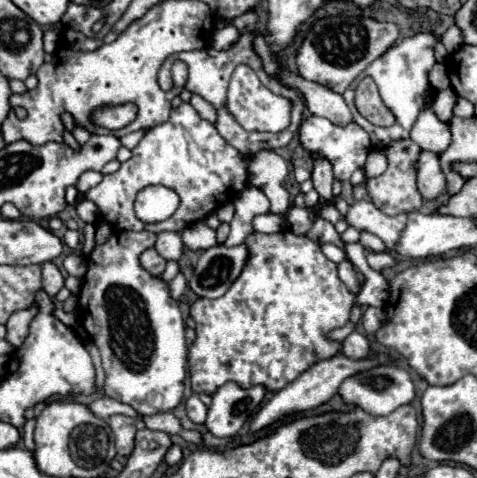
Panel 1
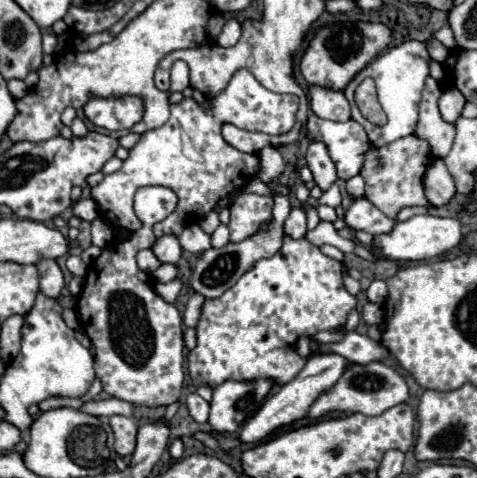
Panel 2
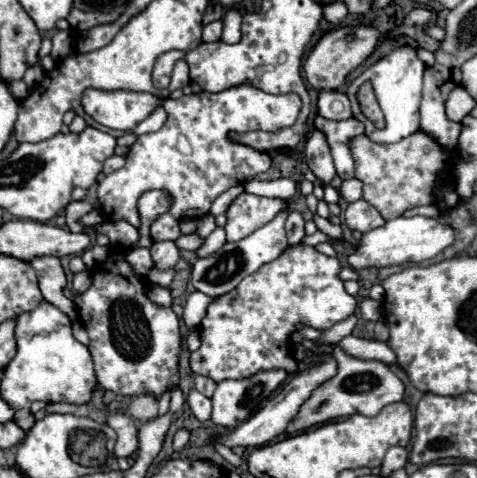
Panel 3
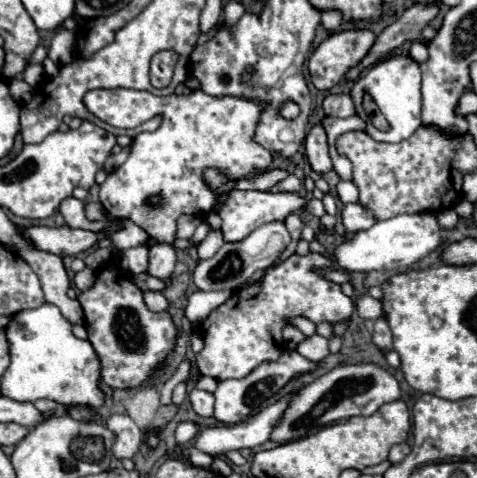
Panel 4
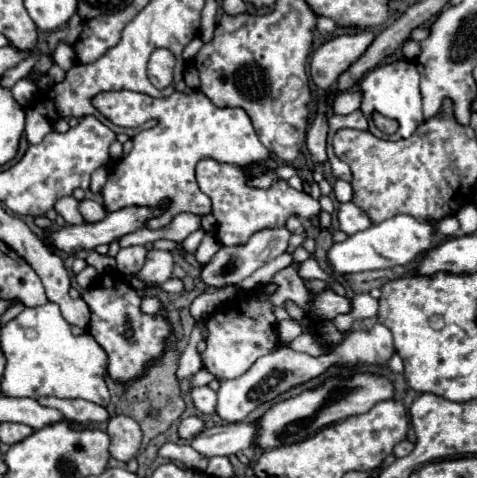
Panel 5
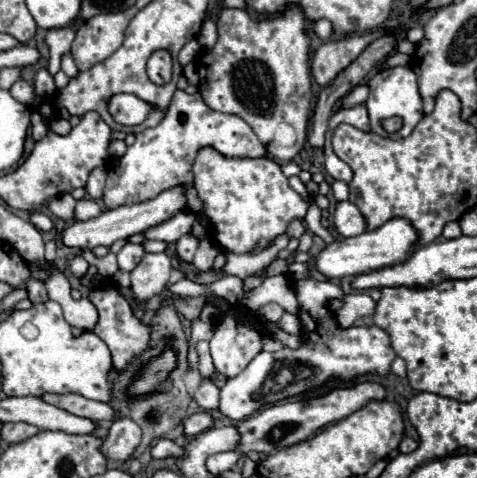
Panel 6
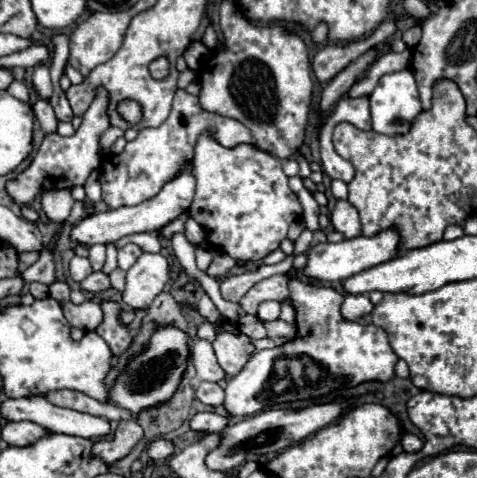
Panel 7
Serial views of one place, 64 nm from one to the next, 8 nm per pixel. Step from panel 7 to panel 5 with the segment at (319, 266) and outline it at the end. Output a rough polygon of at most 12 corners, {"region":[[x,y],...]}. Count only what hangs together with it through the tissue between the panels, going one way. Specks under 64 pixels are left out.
{"region":[[394,216],[326,254],[336,276],[404,266],[432,248],[430,224]]}

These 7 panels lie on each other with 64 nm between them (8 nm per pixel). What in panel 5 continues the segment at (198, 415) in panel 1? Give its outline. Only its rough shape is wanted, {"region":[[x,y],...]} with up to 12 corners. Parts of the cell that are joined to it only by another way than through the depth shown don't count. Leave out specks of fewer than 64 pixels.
{"region":[[210,386],[192,388],[190,396],[202,414],[216,410]]}

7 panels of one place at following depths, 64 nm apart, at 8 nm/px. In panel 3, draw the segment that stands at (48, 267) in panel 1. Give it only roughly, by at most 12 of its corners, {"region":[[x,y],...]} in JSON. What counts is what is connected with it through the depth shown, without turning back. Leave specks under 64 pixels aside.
{"region":[[56,256],[30,260],[44,300],[78,320],[74,302],[62,294],[66,278]]}

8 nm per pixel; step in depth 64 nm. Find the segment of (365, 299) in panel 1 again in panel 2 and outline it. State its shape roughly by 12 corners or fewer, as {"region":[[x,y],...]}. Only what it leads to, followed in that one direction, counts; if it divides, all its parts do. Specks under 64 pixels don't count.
{"region":[[374,280],[366,292],[370,302],[384,304],[386,284]]}

